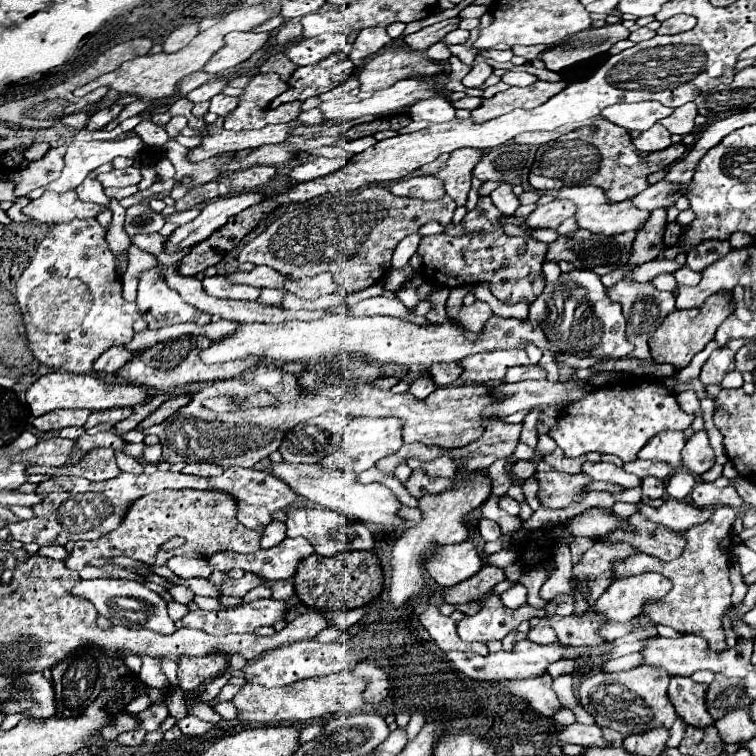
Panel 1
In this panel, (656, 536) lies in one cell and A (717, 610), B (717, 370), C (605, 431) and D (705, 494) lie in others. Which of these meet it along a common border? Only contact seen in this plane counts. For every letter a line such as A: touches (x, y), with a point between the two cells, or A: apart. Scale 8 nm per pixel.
A: touches (663, 559)
B: apart
C: apart
D: apart

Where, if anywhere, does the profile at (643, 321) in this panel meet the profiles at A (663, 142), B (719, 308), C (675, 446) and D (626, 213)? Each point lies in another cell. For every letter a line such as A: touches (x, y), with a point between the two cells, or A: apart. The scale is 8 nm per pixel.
A: apart
B: touches (656, 330)
C: apart
D: apart

